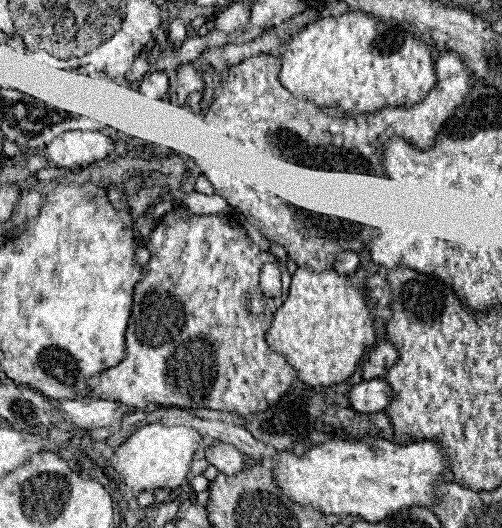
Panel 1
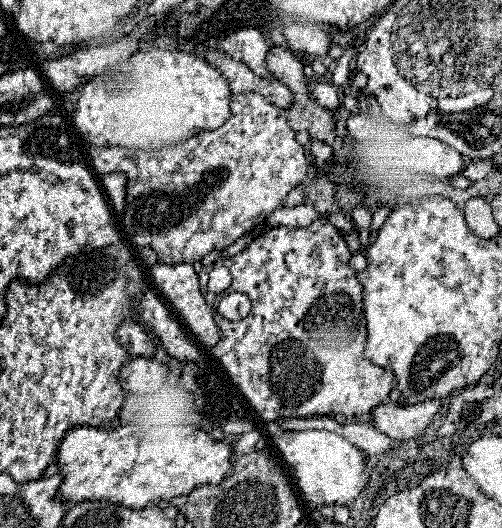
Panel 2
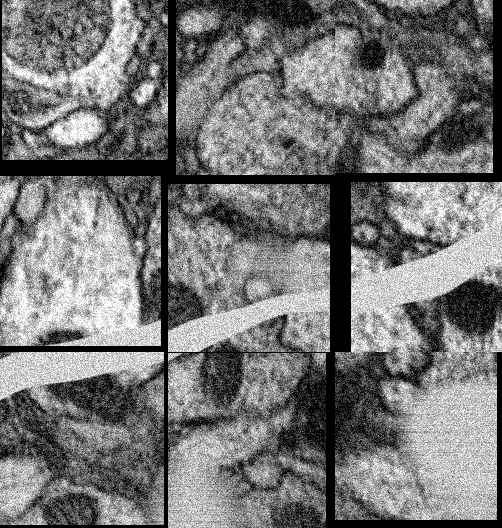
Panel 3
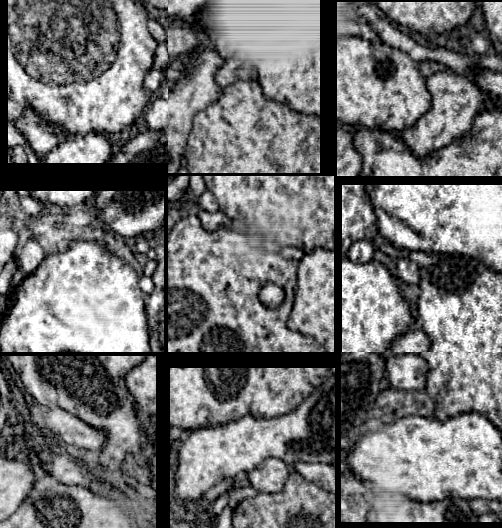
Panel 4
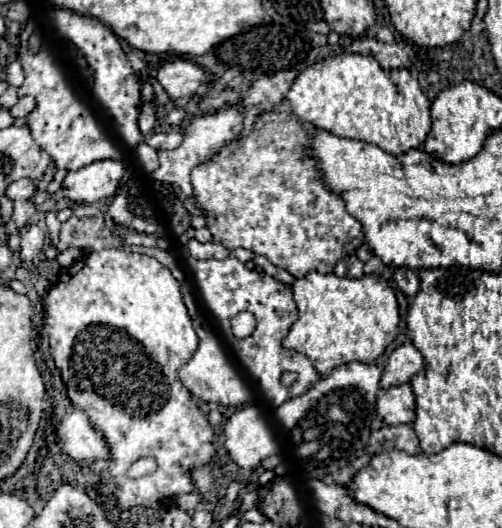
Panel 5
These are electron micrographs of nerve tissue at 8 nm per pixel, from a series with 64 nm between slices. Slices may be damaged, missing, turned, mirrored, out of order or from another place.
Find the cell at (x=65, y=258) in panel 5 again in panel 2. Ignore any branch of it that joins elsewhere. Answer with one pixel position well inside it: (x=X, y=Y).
(x=477, y=214)

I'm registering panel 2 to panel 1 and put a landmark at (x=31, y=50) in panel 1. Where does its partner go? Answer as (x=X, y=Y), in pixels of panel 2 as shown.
(x=485, y=89)

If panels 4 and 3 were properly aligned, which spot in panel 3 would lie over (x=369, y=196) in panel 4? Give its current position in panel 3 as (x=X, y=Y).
(x=348, y=164)

